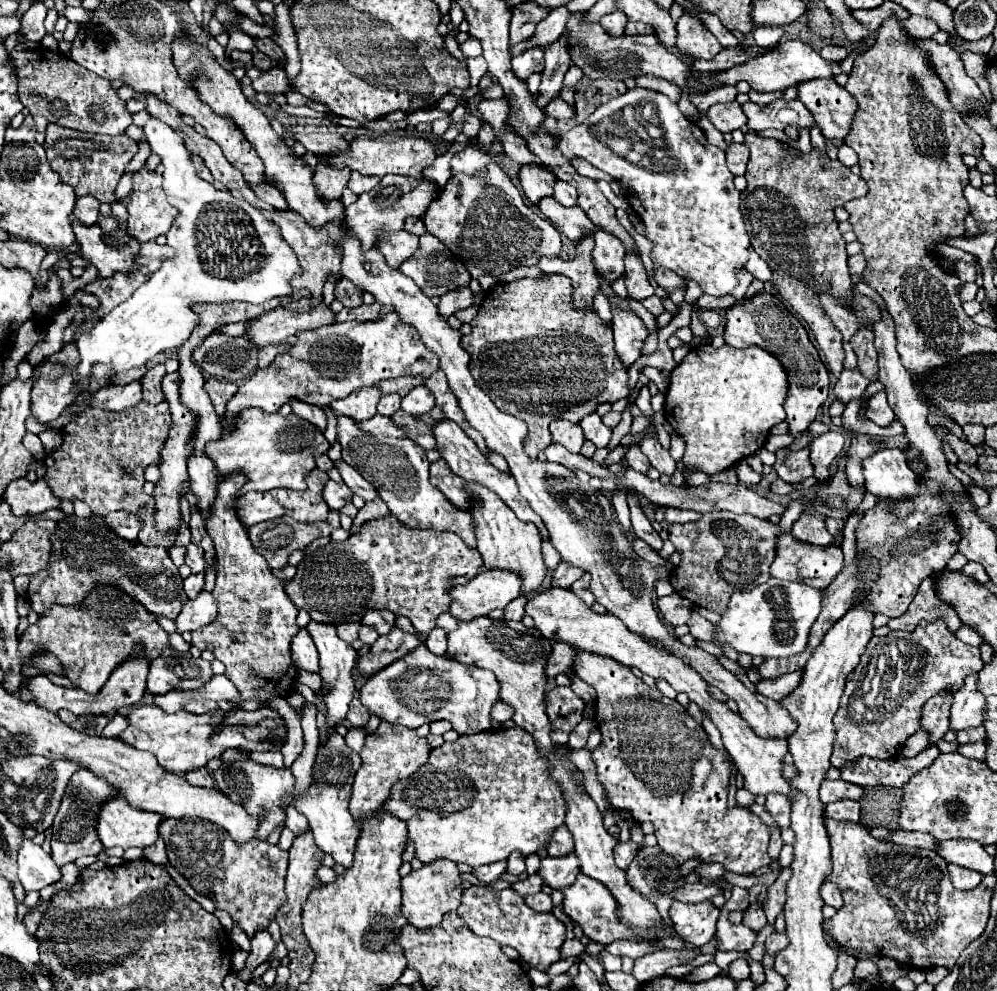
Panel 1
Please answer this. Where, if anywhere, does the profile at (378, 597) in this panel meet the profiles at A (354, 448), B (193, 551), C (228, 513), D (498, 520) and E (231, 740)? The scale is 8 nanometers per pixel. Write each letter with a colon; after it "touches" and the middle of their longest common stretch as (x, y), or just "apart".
A: touches (434, 531)
B: apart
C: touches (289, 597)
D: touches (481, 558)
E: apart

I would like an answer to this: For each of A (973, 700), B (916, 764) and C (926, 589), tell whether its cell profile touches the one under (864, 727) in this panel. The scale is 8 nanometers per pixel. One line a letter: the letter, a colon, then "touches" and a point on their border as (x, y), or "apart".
A: touches (964, 680)
B: touches (869, 757)
C: touches (926, 621)

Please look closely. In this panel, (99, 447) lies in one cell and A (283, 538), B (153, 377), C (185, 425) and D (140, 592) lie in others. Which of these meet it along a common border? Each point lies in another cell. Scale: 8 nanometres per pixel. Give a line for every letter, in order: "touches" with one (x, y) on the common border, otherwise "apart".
A: apart
B: touches (152, 403)
C: touches (168, 432)
D: touches (153, 545)

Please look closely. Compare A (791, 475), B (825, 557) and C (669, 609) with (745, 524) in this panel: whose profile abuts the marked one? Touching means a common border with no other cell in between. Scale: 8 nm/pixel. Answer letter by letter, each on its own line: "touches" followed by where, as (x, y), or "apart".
A: apart
B: touches (775, 551)
C: touches (685, 599)

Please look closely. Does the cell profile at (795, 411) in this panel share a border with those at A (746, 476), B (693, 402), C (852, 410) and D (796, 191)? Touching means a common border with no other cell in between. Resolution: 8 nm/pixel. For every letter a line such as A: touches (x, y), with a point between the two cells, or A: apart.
A: apart
B: touches (779, 364)
C: apart
D: touches (825, 363)

